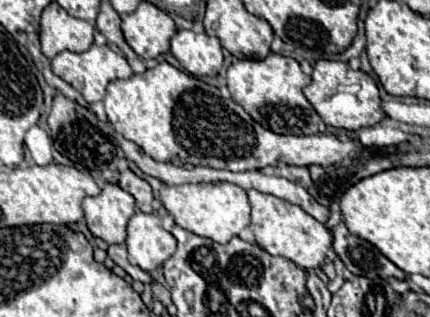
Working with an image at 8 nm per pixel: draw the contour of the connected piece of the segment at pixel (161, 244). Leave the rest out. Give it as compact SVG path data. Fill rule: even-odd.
M136 211L128 221L126 247L130 263L152 273L176 253L176 239L162 227L158 215Z

